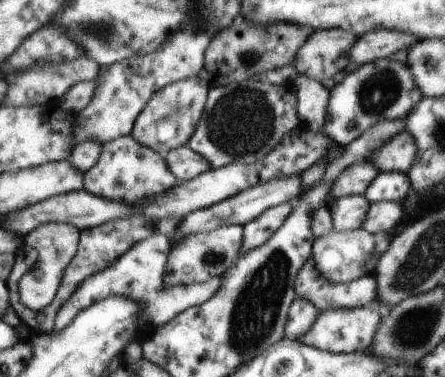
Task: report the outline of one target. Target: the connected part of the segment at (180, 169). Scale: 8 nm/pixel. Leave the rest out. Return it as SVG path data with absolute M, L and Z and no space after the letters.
M189 144L170 151L166 154L165 159L170 170L181 183L198 178L202 173L212 168L210 161L197 153Z

